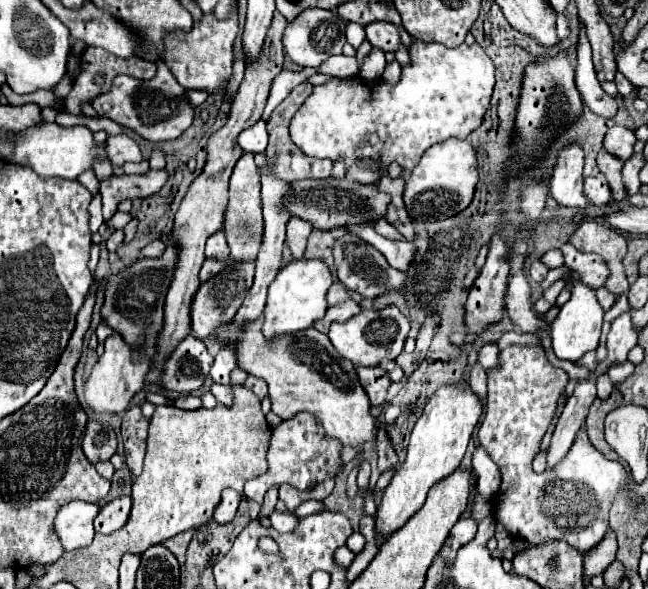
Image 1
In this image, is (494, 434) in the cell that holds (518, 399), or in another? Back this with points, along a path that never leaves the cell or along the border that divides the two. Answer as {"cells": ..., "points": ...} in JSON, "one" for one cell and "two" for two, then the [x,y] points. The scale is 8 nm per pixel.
{"cells":"one","points":[[506,417]]}

